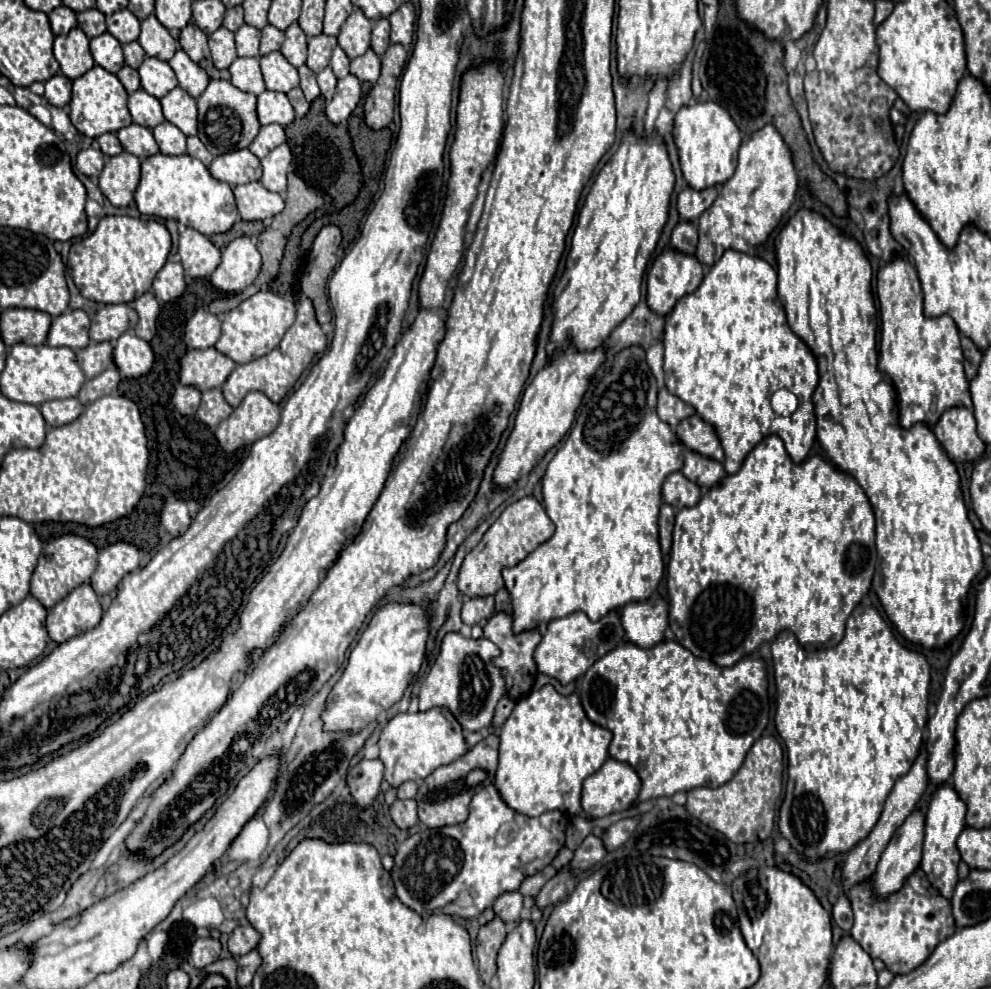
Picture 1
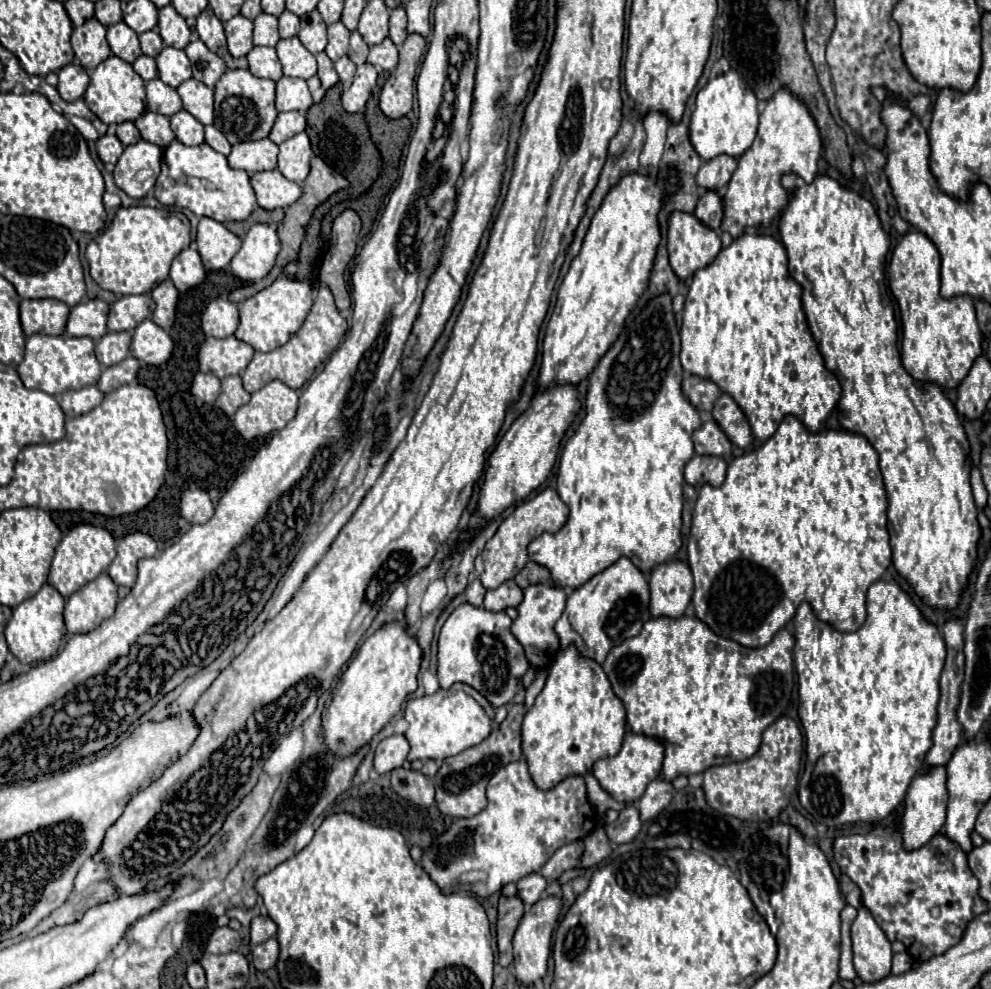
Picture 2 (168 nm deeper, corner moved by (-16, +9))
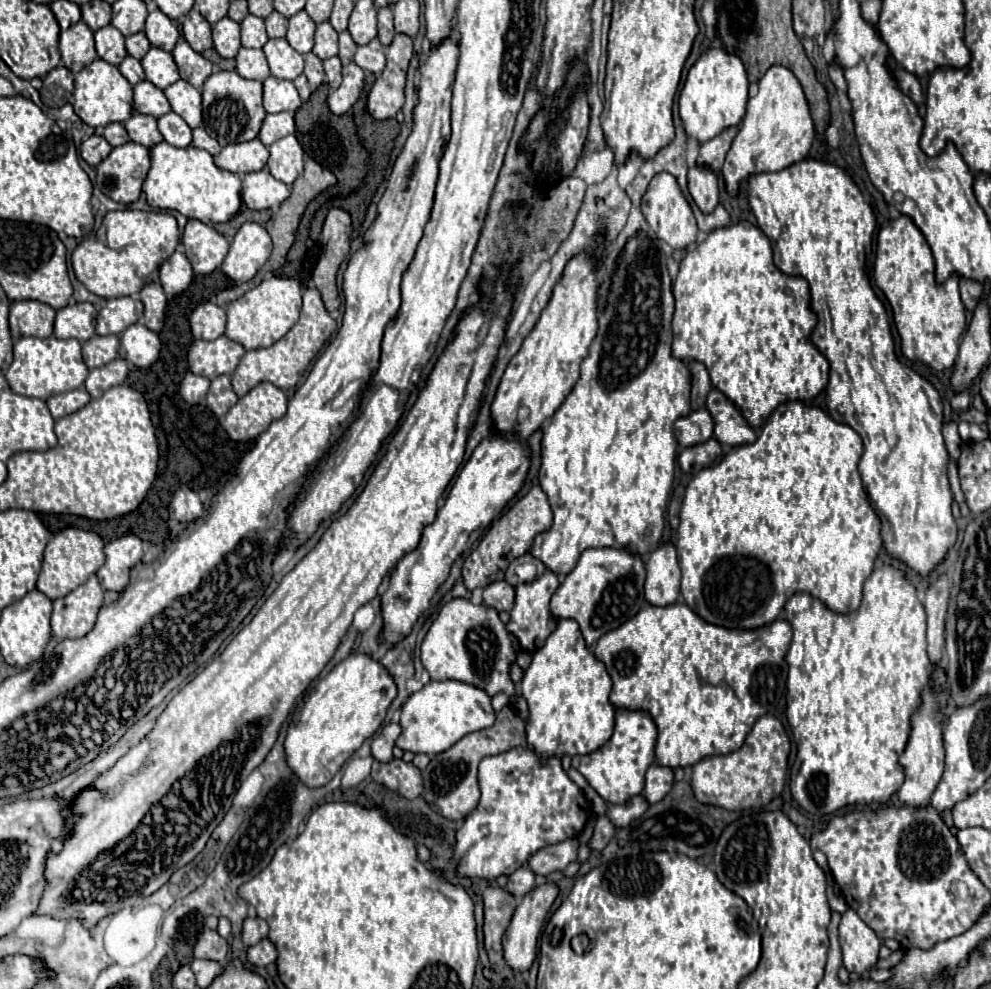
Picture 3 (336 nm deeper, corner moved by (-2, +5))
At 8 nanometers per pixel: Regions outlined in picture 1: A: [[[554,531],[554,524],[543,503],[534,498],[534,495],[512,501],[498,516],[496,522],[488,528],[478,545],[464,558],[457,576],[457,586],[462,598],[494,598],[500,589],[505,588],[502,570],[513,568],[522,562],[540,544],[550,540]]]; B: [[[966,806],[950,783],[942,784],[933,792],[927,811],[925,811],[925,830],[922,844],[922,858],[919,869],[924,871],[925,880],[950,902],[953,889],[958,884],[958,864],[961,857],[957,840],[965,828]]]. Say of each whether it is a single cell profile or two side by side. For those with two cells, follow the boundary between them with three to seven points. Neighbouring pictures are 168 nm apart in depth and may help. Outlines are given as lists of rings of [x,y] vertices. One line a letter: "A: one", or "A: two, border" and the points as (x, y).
A: one
B: one

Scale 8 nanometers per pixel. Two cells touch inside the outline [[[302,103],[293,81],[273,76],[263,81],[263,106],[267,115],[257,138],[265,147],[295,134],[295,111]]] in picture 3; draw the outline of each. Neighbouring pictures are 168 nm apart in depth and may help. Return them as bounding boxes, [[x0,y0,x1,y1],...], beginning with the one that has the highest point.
[[263,76,302,114],[257,112,295,148]]

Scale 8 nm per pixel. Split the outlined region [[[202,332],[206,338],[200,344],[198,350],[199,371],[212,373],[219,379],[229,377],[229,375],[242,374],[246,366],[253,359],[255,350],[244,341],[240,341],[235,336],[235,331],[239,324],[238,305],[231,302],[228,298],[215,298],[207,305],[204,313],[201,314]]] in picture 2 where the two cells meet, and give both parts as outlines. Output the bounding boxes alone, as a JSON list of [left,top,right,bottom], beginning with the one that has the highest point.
[[201,298,239,338],[198,335,255,379]]

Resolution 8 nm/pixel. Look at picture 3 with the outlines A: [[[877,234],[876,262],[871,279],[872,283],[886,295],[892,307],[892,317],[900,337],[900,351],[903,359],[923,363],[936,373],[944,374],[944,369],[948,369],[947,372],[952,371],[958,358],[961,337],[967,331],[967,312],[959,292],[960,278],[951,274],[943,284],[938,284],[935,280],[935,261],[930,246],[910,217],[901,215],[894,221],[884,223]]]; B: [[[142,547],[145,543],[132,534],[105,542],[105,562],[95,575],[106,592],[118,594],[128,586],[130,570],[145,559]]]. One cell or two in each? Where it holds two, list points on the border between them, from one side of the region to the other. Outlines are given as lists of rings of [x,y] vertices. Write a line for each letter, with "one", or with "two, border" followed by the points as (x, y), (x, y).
A: one
B: one

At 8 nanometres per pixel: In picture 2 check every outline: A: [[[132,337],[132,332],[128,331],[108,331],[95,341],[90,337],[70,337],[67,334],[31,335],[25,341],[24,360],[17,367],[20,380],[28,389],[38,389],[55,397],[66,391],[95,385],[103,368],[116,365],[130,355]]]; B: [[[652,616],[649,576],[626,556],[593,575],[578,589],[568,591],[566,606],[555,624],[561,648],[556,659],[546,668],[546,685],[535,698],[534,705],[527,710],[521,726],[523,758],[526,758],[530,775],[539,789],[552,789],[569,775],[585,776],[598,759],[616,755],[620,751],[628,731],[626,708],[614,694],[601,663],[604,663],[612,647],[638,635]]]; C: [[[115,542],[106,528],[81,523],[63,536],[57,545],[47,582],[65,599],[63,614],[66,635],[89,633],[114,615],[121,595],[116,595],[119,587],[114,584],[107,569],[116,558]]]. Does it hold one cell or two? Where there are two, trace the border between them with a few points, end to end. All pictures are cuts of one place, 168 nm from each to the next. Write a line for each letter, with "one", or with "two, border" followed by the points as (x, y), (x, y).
A: two, border (94, 341), (95, 358), (103, 367)
B: two, border (561, 648), (571, 643), (582, 654), (600, 663)
C: two, border (106, 572), (103, 571), (86, 582), (65, 600)

